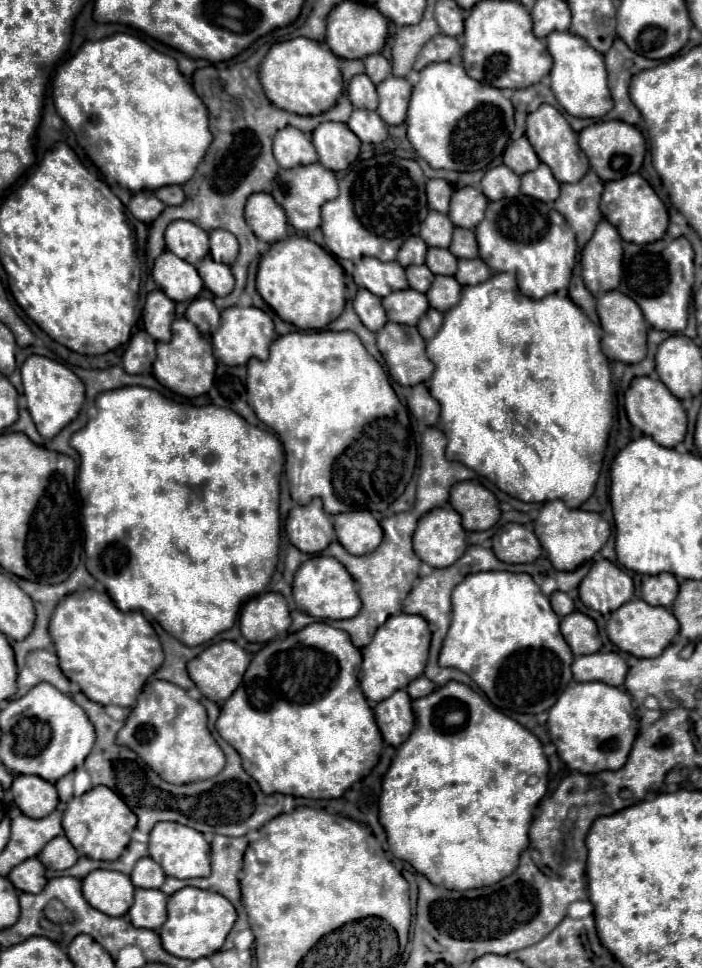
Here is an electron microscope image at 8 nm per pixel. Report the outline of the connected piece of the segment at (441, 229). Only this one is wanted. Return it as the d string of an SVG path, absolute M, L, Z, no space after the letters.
M430 211L424 219L424 225L420 227L420 237L428 247L448 247L452 241L454 225L448 215Z

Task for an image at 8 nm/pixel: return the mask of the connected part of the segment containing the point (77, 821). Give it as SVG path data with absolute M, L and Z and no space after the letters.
M98 785L68 803L62 817L62 827L80 855L100 861L116 861L130 843L132 831L136 829L136 815L112 789Z

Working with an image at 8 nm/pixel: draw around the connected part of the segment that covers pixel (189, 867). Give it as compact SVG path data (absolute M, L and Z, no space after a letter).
M160 821L150 831L150 857L162 865L168 877L190 879L190 877L208 877L210 873L210 843L196 829L180 825L174 821Z

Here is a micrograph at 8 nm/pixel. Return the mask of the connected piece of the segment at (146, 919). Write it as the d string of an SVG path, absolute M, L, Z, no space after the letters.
M136 889L134 905L128 915L132 925L144 929L160 929L166 921L166 895L158 889Z

